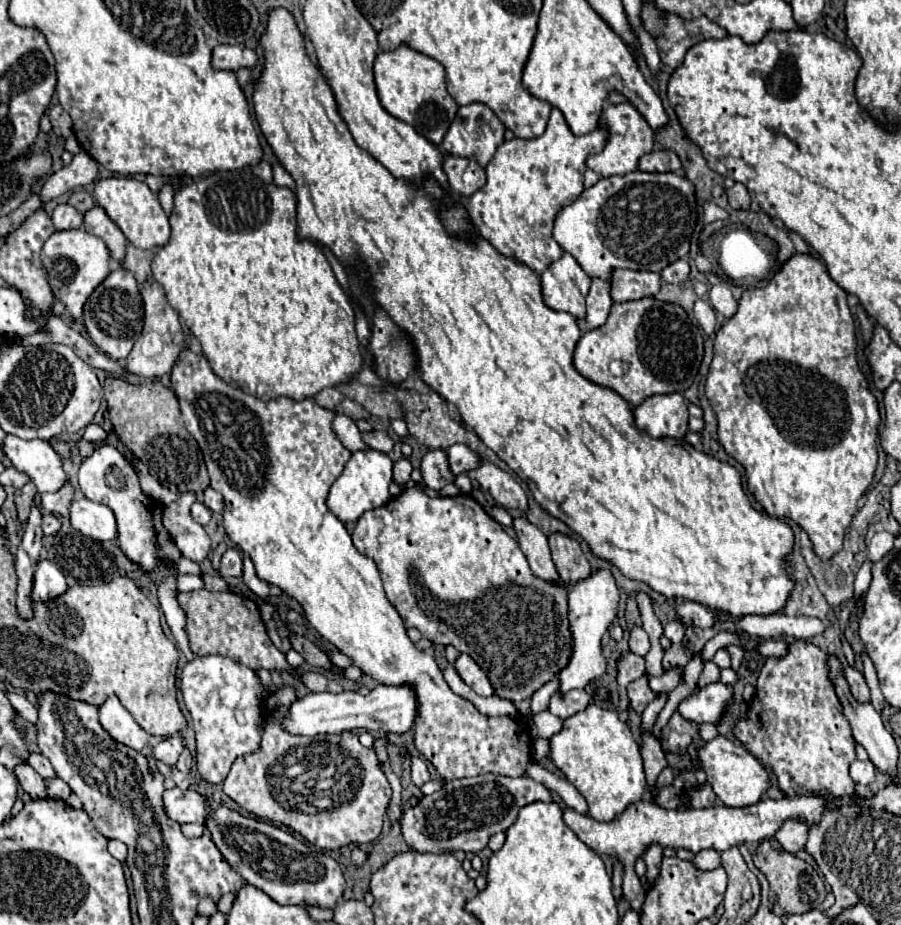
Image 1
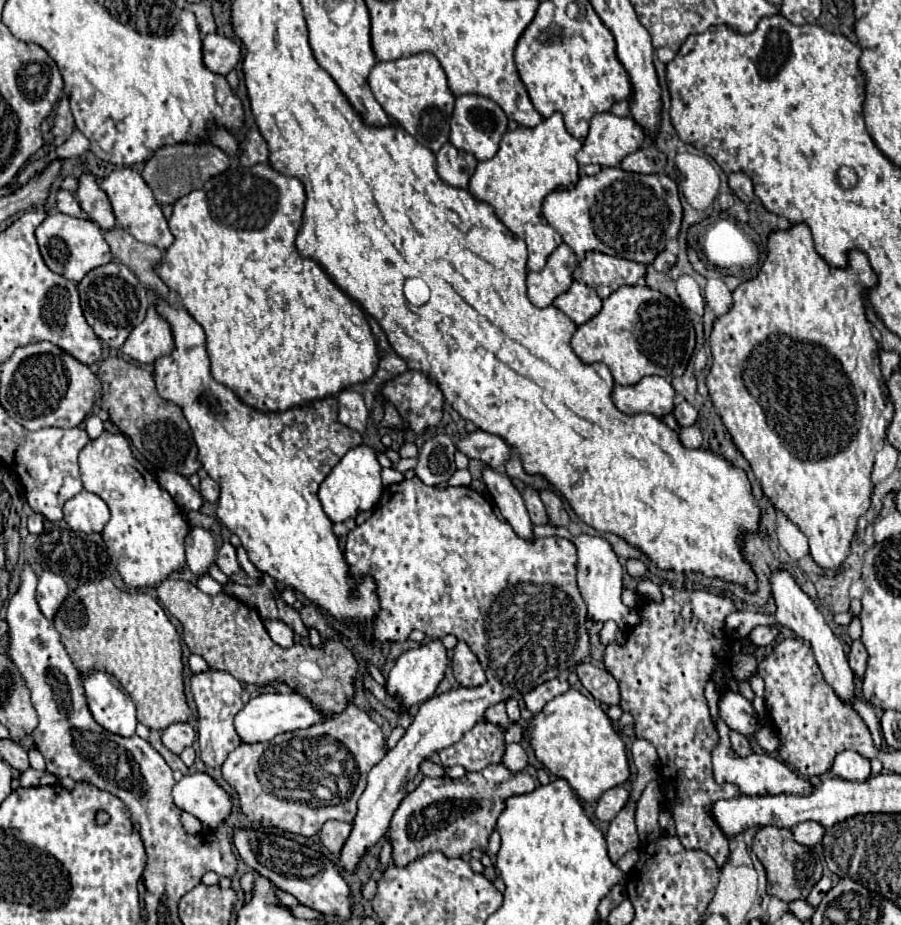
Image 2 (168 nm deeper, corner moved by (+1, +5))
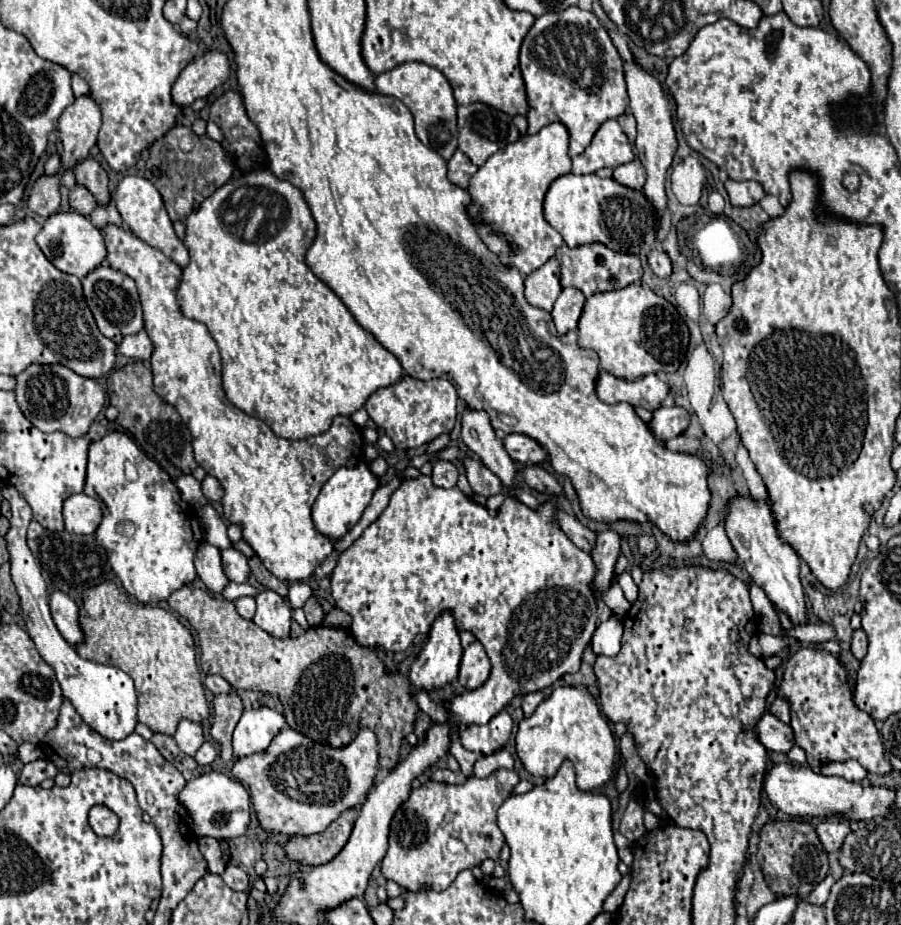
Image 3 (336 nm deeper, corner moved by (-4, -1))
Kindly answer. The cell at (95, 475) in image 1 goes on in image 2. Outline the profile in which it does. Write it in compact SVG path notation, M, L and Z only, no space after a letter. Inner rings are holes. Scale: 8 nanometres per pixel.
M102 432L80 450L84 490L98 494L110 508L110 520L102 530L106 552L128 588L156 588L172 572L186 566L184 538L190 530L186 516L156 478L132 456L124 434Z

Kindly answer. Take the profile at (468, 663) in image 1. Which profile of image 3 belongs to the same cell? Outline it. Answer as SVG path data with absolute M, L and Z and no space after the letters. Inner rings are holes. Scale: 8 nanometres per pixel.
M475 640L463 650L461 666L459 666L459 684L465 686L467 690L475 690L485 684L489 678L489 658L483 650L483 646Z

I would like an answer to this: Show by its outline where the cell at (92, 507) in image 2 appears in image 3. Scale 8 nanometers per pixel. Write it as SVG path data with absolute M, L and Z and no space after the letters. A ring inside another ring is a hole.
M73 494L63 504L65 530L73 534L95 534L103 520L101 504L87 494Z

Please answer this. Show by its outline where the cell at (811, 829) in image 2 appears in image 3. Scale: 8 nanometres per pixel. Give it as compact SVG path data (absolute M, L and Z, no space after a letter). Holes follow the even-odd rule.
M825 820L825 822L815 824L815 832L827 852L837 852L841 848L845 836L851 832L851 828L837 820Z

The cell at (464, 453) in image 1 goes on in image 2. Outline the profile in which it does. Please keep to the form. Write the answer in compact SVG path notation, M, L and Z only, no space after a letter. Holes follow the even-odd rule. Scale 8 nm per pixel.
M478 430L474 434L468 434L464 438L460 438L458 442L458 450L464 452L468 458L476 458L486 466L502 466L508 462L510 458L510 446L504 438Z

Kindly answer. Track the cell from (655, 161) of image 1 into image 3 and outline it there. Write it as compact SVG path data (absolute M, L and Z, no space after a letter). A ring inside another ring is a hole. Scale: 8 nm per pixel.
M635 158L635 160L627 162L627 164L617 166L613 170L613 178L617 182L621 182L623 186L629 186L629 188L637 188L639 190L645 184L645 180L647 180L647 170L643 168L641 160Z

